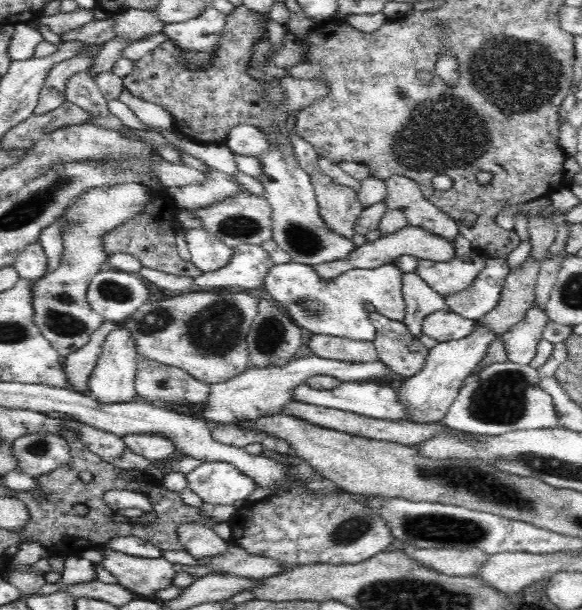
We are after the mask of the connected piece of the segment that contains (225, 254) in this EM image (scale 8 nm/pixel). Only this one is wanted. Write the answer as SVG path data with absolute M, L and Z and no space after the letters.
M188 229L186 231L190 260L202 274L218 271L230 263L232 248L229 245L218 240L205 229Z

